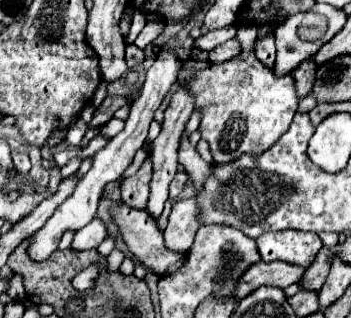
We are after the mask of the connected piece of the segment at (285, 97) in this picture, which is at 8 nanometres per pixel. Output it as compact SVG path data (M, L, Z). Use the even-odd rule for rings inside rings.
M239 28L235 36L241 44L239 56L221 64L209 64L193 72L193 76L175 82L175 86L191 90L195 110L201 112L201 138L209 142L215 162L231 162L231 158L239 158L239 154L259 154L267 150L289 130L299 106L293 74L277 76L271 66L257 60L257 56L253 56L251 34L253 28Z

